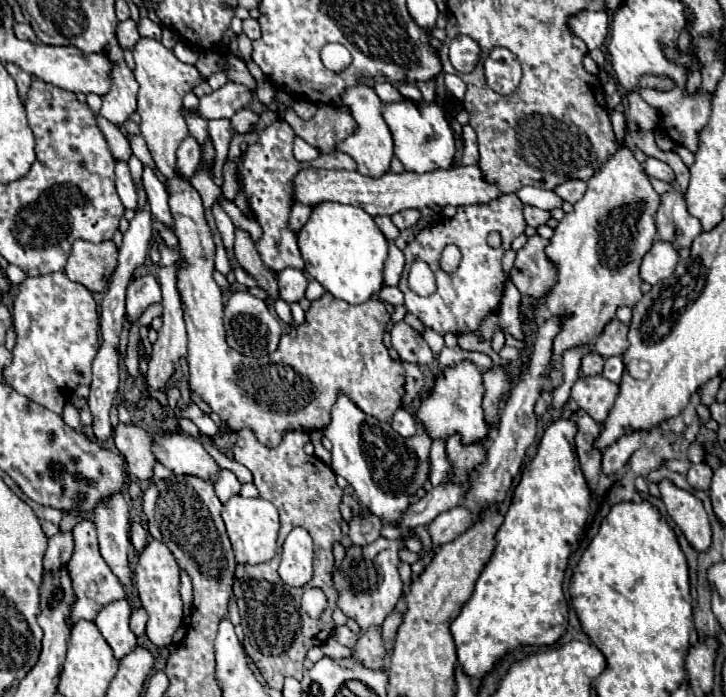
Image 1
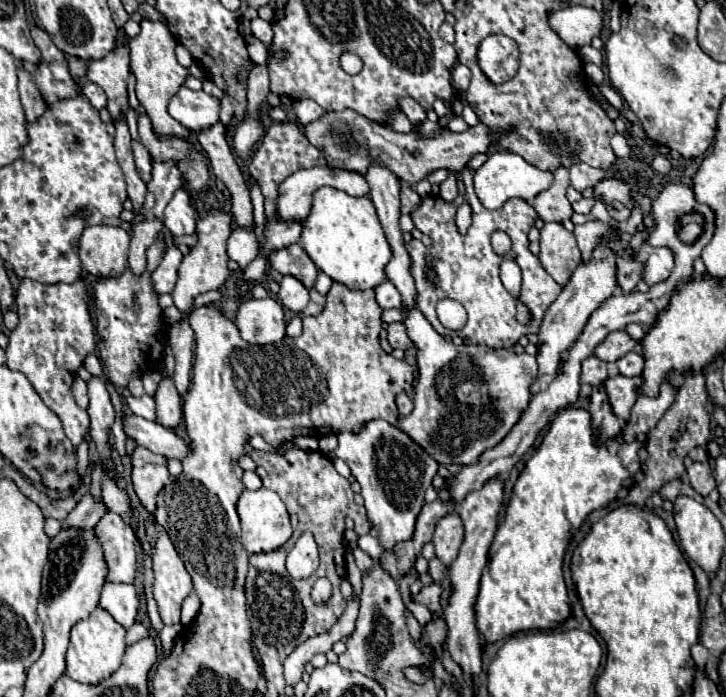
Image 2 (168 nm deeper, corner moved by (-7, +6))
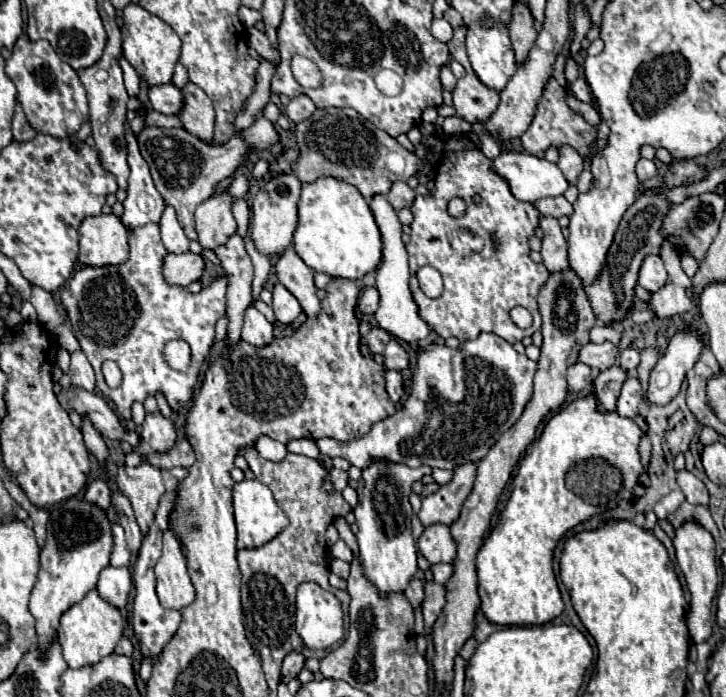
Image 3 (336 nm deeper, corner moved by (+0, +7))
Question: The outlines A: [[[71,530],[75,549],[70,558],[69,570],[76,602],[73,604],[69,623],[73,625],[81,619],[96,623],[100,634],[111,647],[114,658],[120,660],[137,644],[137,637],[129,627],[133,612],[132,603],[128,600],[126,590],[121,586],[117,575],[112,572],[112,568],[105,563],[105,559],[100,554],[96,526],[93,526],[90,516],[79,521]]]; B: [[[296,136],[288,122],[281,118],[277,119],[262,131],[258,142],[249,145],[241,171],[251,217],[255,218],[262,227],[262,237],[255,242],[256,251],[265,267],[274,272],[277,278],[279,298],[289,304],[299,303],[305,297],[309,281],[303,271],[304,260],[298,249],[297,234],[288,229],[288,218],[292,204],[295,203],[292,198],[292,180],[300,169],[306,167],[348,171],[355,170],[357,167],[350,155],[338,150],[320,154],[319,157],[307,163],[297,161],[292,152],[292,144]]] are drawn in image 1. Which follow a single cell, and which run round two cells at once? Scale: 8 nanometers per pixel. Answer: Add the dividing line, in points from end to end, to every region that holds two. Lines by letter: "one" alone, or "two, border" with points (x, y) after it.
A: two, border (127, 598), (119, 598), (105, 604), (95, 614), (94, 621)
B: two, border (302, 271), (297, 268), (288, 267), (275, 274)

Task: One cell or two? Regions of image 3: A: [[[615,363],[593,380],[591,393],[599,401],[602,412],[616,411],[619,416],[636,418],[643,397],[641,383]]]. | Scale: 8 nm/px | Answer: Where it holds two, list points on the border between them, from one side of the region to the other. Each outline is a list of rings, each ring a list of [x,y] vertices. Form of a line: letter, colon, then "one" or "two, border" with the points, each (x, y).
A: two, border (629, 376), (623, 382), (620, 389), (615, 410)

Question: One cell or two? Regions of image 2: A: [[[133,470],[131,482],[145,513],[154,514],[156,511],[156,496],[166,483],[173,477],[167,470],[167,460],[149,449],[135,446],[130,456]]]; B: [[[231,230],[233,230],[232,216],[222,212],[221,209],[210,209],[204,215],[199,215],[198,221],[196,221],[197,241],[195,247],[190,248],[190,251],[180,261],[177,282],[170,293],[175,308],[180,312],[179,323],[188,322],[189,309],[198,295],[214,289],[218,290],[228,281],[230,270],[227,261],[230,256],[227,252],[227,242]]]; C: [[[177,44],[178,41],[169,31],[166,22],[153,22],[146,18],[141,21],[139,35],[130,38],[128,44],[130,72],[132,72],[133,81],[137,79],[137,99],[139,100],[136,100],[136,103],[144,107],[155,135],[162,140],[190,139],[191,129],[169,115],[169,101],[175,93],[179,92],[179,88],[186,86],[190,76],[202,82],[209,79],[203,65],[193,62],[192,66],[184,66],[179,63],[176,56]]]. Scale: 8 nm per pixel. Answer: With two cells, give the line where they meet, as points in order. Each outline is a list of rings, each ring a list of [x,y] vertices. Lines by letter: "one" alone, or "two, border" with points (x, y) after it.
A: two, border (166, 464), (146, 463), (133, 466)
B: one
C: one

